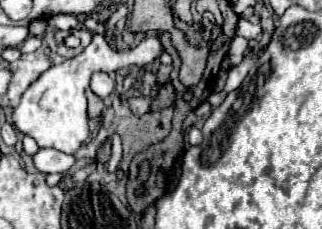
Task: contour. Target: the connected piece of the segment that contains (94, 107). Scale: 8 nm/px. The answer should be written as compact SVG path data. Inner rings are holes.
M87 89L87 99L89 99L89 117L91 117L91 119L99 117L101 111L105 109L105 103L103 103L91 89Z

